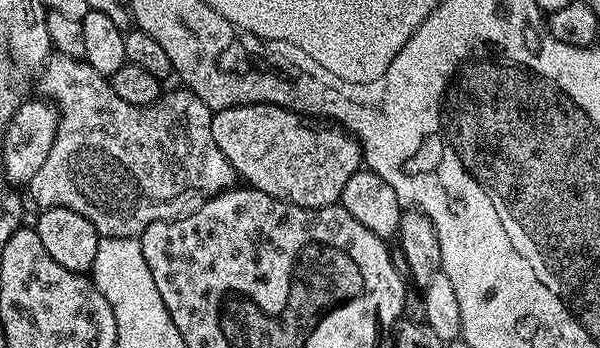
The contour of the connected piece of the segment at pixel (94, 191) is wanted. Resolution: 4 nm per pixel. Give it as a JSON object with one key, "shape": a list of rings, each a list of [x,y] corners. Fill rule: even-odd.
{"shape":[[[53,52],[43,69],[40,70],[39,85],[39,96],[55,105],[56,112],[60,114],[58,131],[54,135],[54,147],[50,147],[50,155],[46,155],[38,175],[34,175],[34,179],[29,181],[26,186],[26,193],[29,193],[27,196],[29,198],[32,196],[40,204],[41,210],[50,207],[66,207],[70,211],[78,211],[78,215],[86,215],[86,219],[90,219],[90,223],[94,223],[94,227],[100,232],[101,237],[139,238],[140,234],[146,231],[146,227],[150,227],[150,223],[176,221],[179,217],[190,215],[194,211],[198,211],[198,207],[202,207],[202,203],[206,203],[214,195],[225,193],[227,189],[233,188],[237,184],[236,168],[232,166],[230,159],[226,159],[226,155],[222,155],[218,143],[214,141],[212,134],[213,110],[208,109],[206,103],[202,103],[202,99],[198,99],[198,95],[194,95],[189,89],[177,87],[177,89],[170,90],[169,93],[168,90],[161,92],[160,98],[149,105],[131,105],[126,103],[126,99],[118,99],[118,95],[114,95],[112,90],[111,80],[103,77],[98,71],[94,71],[94,67],[90,67],[87,61],[58,52]]]}

